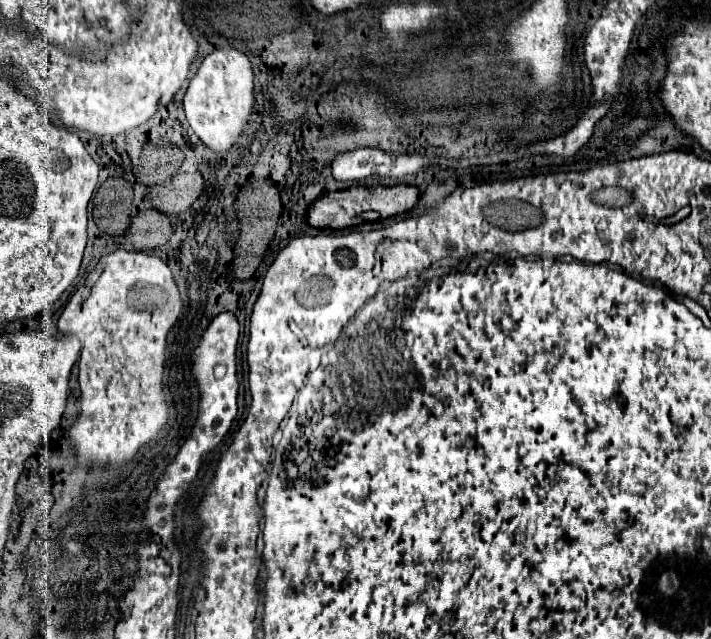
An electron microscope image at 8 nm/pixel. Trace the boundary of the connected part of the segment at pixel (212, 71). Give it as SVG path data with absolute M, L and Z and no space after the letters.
M221 48L209 54L193 76L183 108L193 132L215 152L227 152L237 144L243 124L253 110L253 72L249 58L233 48Z

